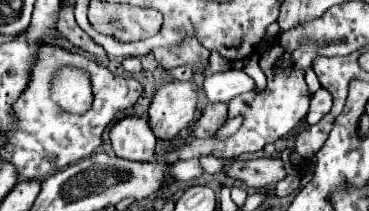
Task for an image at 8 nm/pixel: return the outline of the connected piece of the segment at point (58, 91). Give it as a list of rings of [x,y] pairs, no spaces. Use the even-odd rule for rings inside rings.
[[[62,68],[52,84],[52,98],[68,112],[84,112],[92,104],[90,80],[84,70]]]

